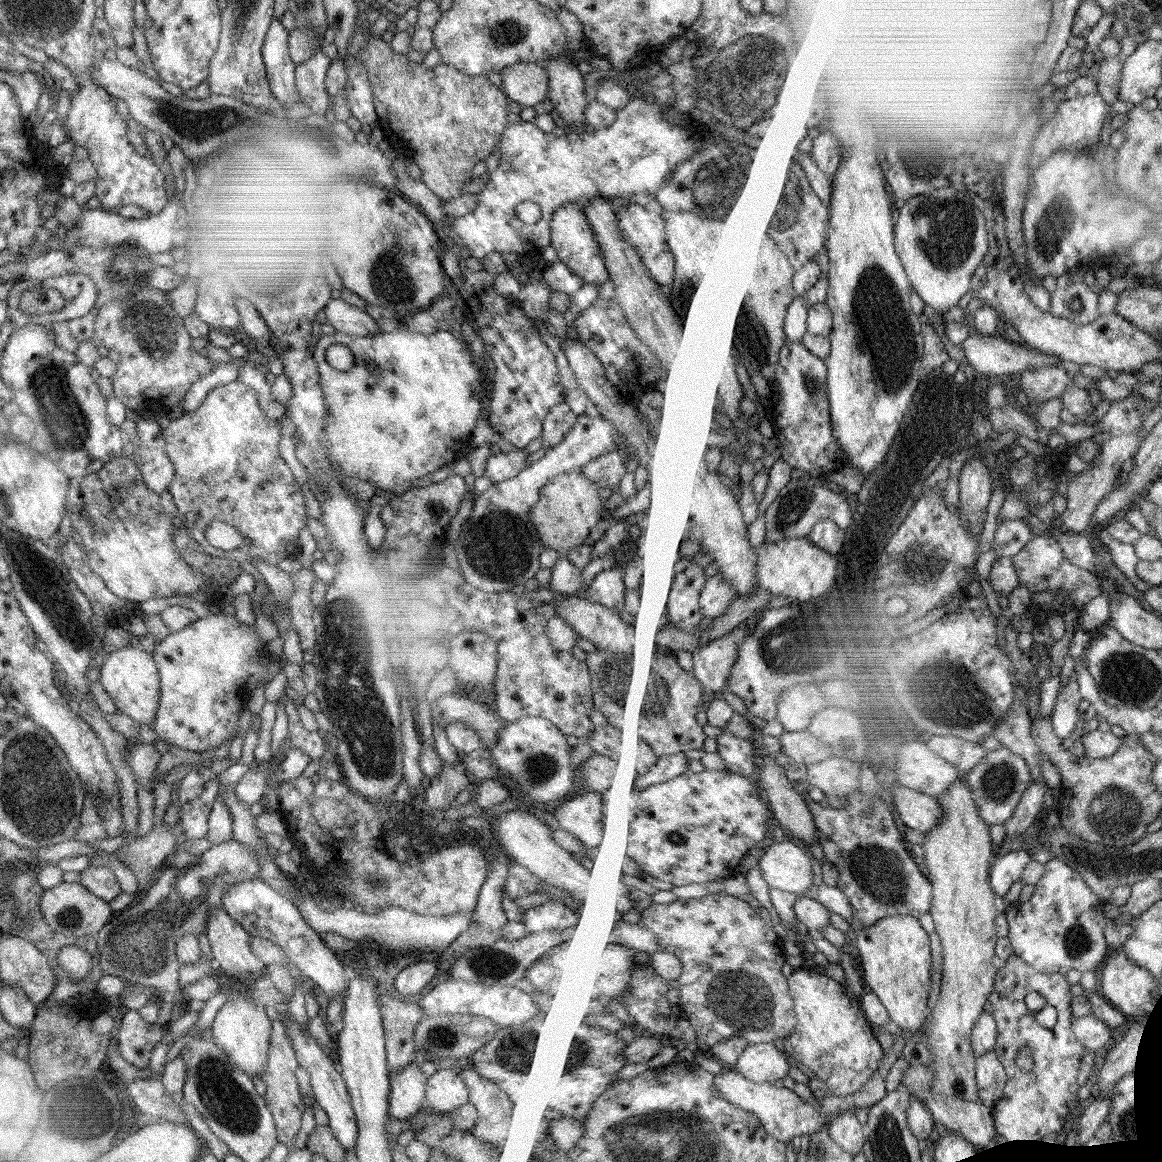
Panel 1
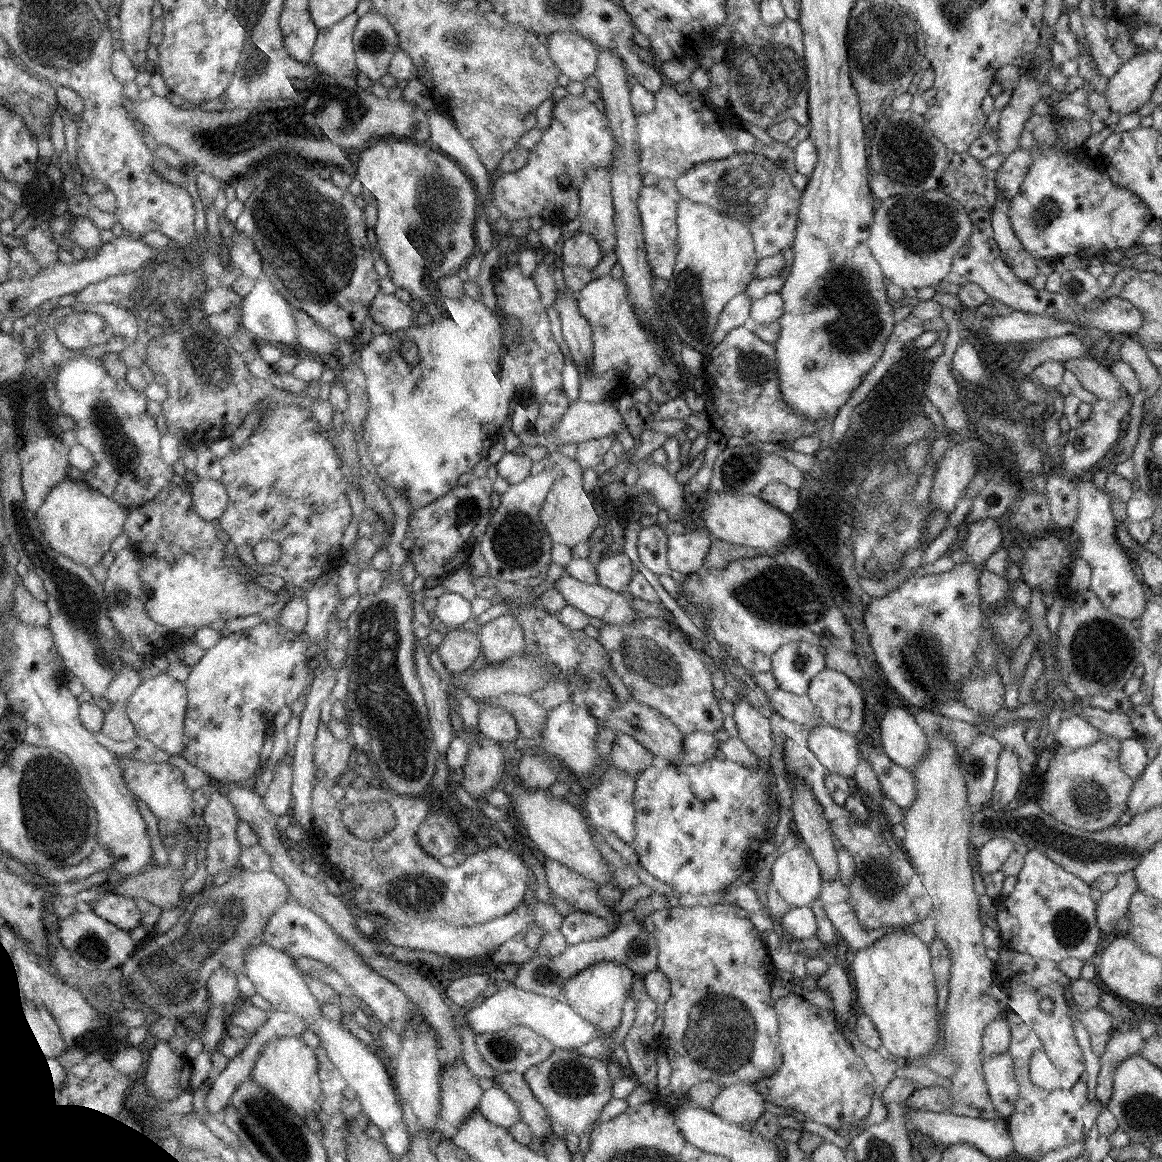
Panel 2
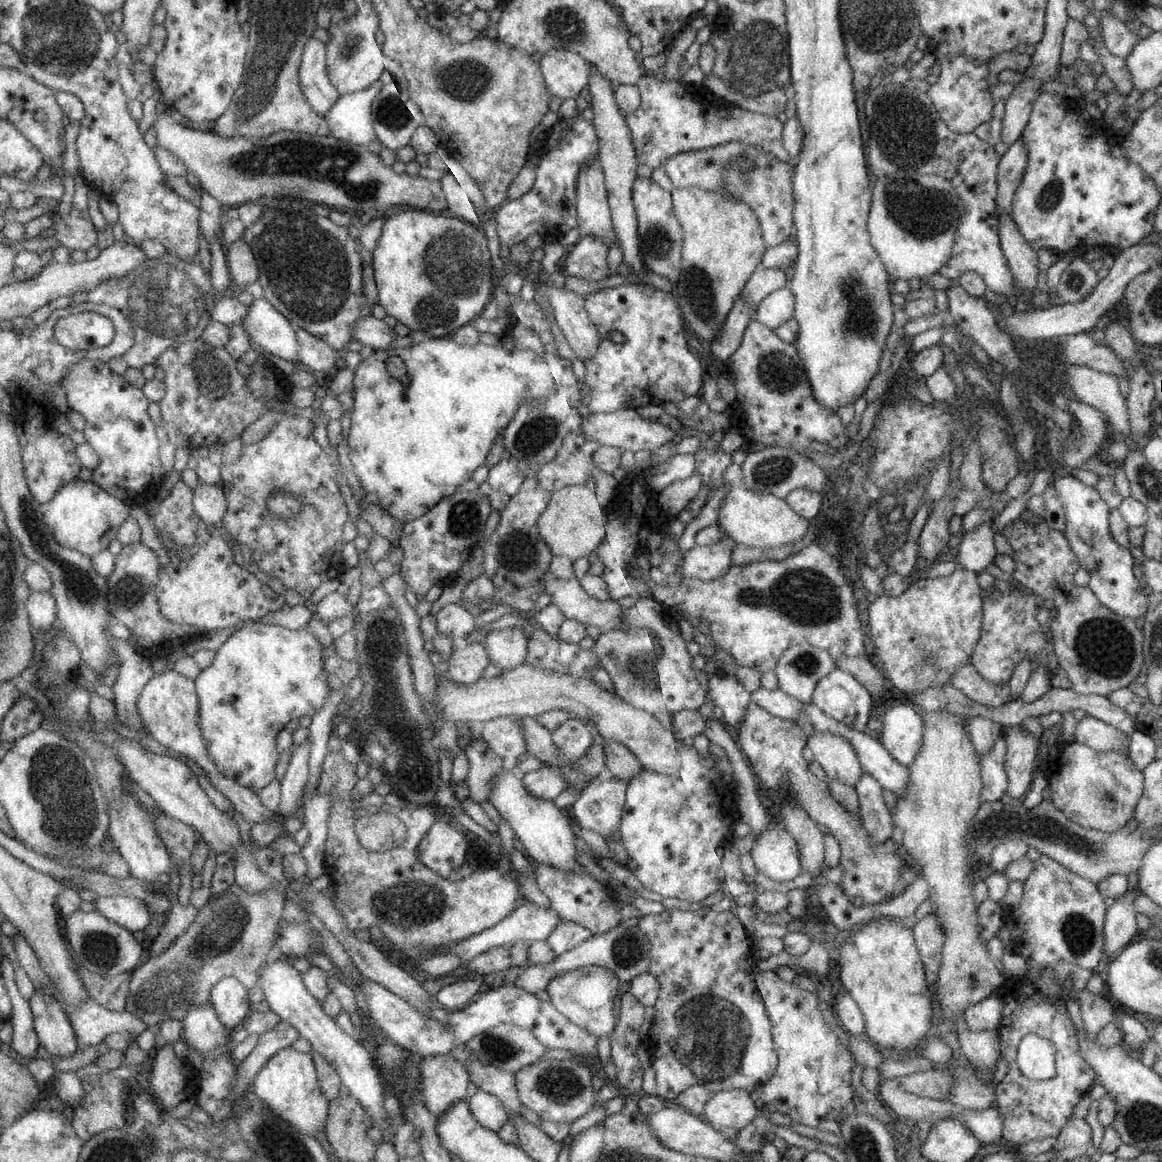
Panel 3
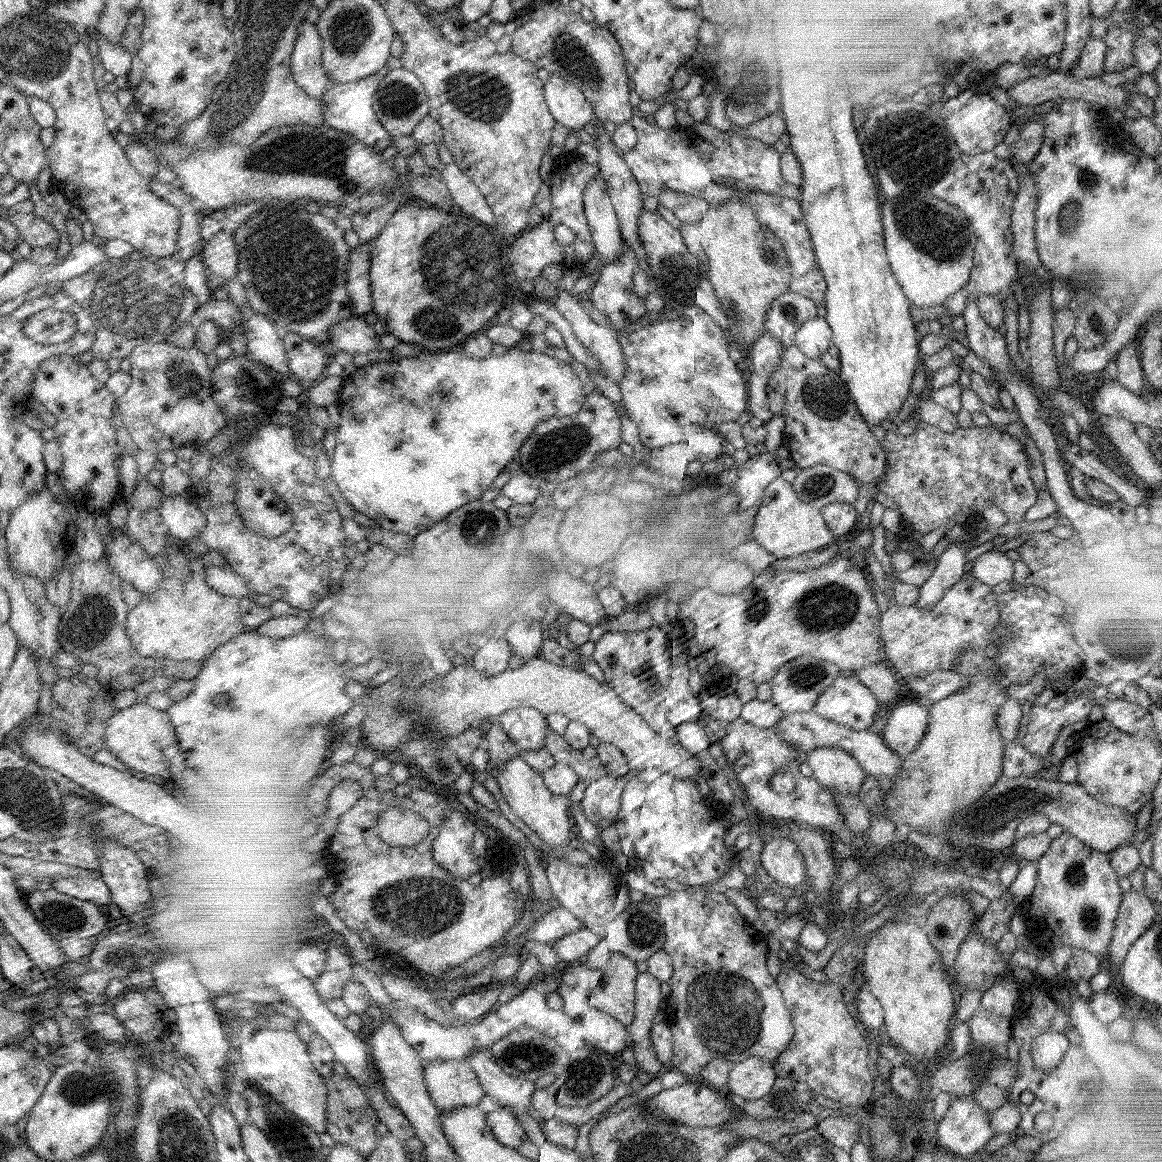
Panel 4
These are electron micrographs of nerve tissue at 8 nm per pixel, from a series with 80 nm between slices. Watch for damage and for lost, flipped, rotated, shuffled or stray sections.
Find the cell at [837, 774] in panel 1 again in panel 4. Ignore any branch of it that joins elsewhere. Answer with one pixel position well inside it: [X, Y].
[837, 771]

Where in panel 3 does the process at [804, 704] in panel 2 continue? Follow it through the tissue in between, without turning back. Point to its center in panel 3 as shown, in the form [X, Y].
[776, 703]

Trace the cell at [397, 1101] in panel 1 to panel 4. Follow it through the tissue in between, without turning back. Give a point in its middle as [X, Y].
[451, 1084]

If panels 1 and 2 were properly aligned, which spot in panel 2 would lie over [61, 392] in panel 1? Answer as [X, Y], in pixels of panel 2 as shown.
[113, 422]

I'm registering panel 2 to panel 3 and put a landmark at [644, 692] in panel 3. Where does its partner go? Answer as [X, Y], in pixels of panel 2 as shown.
[648, 682]

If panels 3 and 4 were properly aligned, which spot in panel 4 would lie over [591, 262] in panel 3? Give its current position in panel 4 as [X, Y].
[614, 297]

